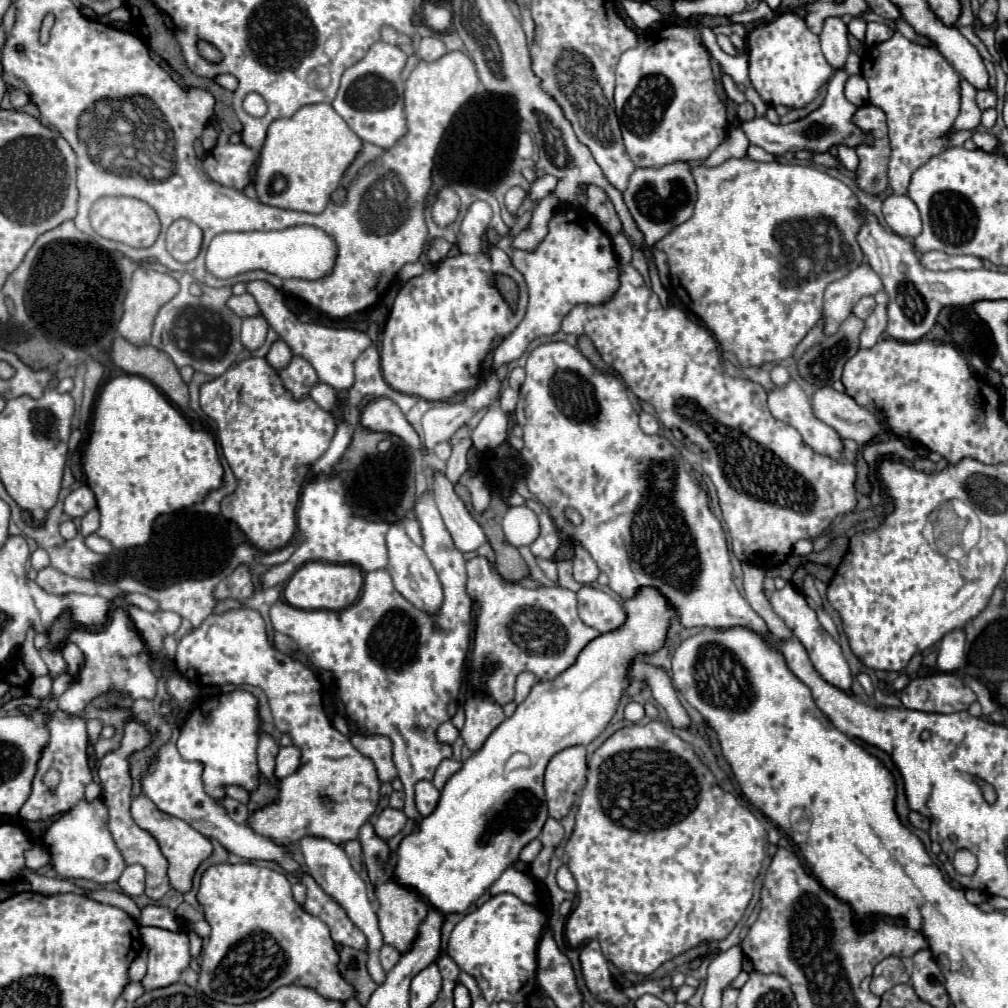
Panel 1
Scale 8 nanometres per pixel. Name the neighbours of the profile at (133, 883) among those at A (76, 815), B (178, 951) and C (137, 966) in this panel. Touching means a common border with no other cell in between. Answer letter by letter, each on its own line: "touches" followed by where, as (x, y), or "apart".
A: touches (121, 873)
B: apart
C: apart

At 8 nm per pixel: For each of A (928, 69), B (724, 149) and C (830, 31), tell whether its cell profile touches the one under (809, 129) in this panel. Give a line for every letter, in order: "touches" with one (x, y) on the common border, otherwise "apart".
A: touches (860, 65)
B: touches (744, 133)
C: touches (843, 62)

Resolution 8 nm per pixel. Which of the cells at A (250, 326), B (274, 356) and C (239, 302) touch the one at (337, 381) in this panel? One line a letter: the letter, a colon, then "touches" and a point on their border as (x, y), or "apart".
A: touches (265, 319)
B: touches (287, 345)
C: touches (255, 300)

